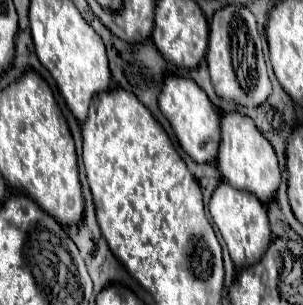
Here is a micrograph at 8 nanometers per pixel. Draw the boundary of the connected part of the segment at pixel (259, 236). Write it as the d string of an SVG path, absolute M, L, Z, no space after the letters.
M221 181L209 201L209 213L227 245L235 269L249 267L257 263L257 259L261 259L261 255L267 251L271 243L271 229L267 221L267 211L257 197L249 195L249 191L235 189L229 183Z

